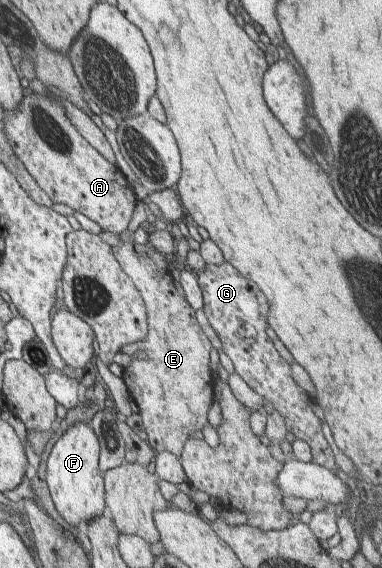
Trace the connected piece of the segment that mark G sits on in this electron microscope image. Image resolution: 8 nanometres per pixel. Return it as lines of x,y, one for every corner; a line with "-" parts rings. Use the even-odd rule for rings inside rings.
229,261
220,265
206,264
204,270
193,269
203,293
204,307
209,324
221,340
225,354
233,361
235,373
257,395
269,400
295,439
304,441
311,447
313,463
333,470
337,474
334,454
321,429
321,420
311,408
312,399
295,383
291,376
291,366
284,360
267,335
269,303
256,282
238,272

